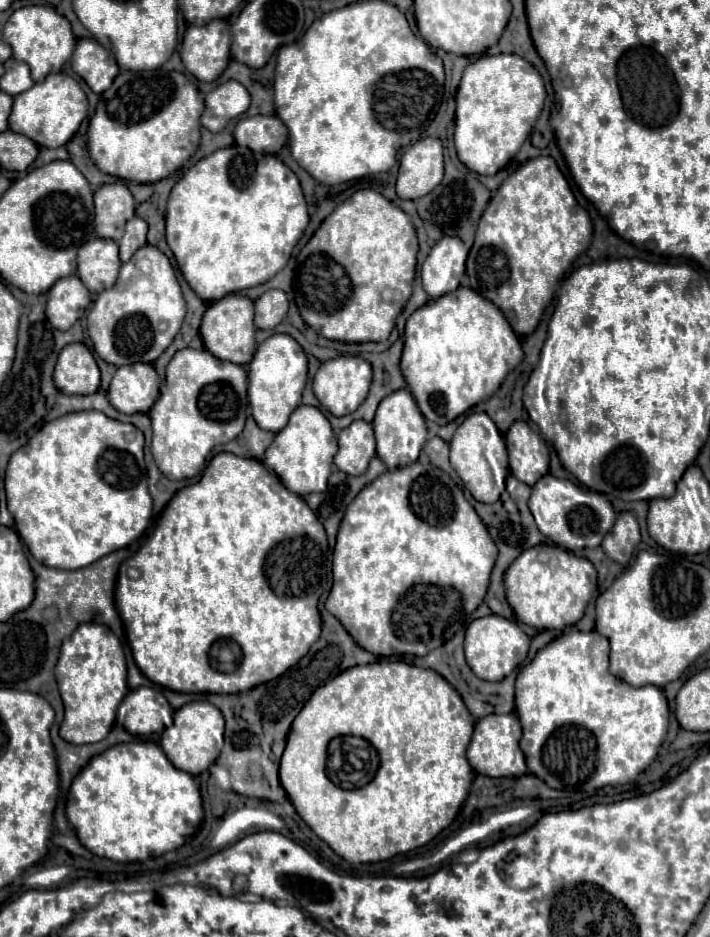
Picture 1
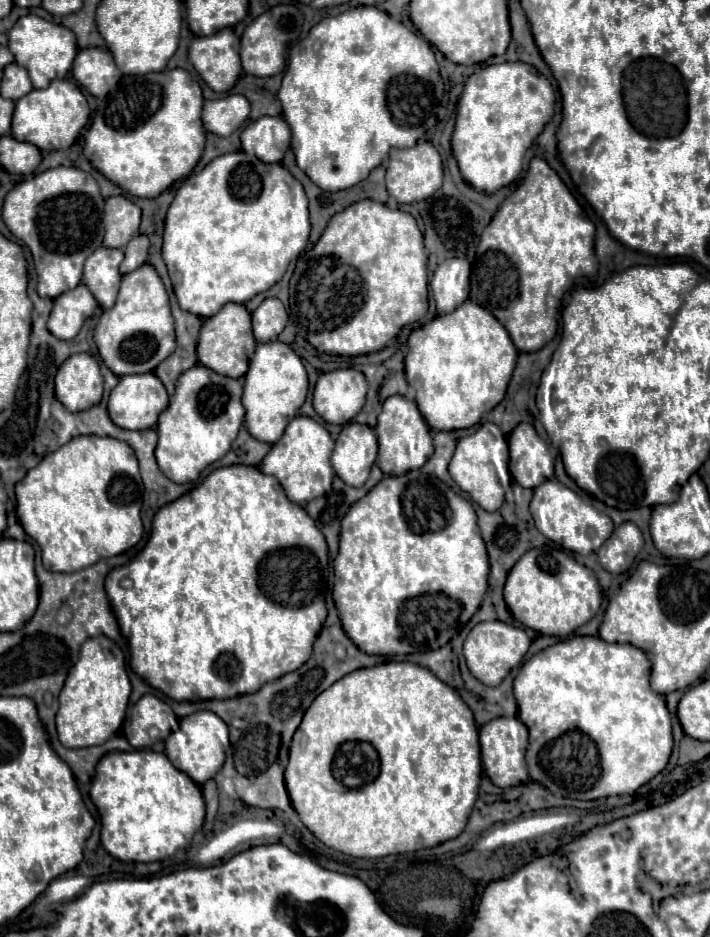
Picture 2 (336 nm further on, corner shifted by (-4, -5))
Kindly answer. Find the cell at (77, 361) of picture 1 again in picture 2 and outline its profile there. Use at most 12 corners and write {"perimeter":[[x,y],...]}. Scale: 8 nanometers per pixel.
{"perimeter":[[90,354],[70,356],[56,374],[56,398],[70,412],[102,400]]}

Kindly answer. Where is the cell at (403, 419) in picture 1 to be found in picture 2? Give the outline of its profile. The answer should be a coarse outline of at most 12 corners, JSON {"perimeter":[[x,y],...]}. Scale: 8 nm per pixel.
{"perimeter":[[390,396],[378,416],[378,466],[420,468],[434,452],[414,402]]}

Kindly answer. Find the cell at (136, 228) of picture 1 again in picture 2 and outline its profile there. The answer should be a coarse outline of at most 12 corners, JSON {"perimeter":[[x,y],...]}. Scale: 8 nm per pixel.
{"perimeter":[[142,234],[126,246],[120,274],[134,272],[146,264],[148,242]]}

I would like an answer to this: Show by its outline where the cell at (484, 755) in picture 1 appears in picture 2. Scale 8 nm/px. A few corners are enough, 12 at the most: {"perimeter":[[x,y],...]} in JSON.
{"perimeter":[[518,718],[480,728],[492,784],[528,782],[528,728]]}

